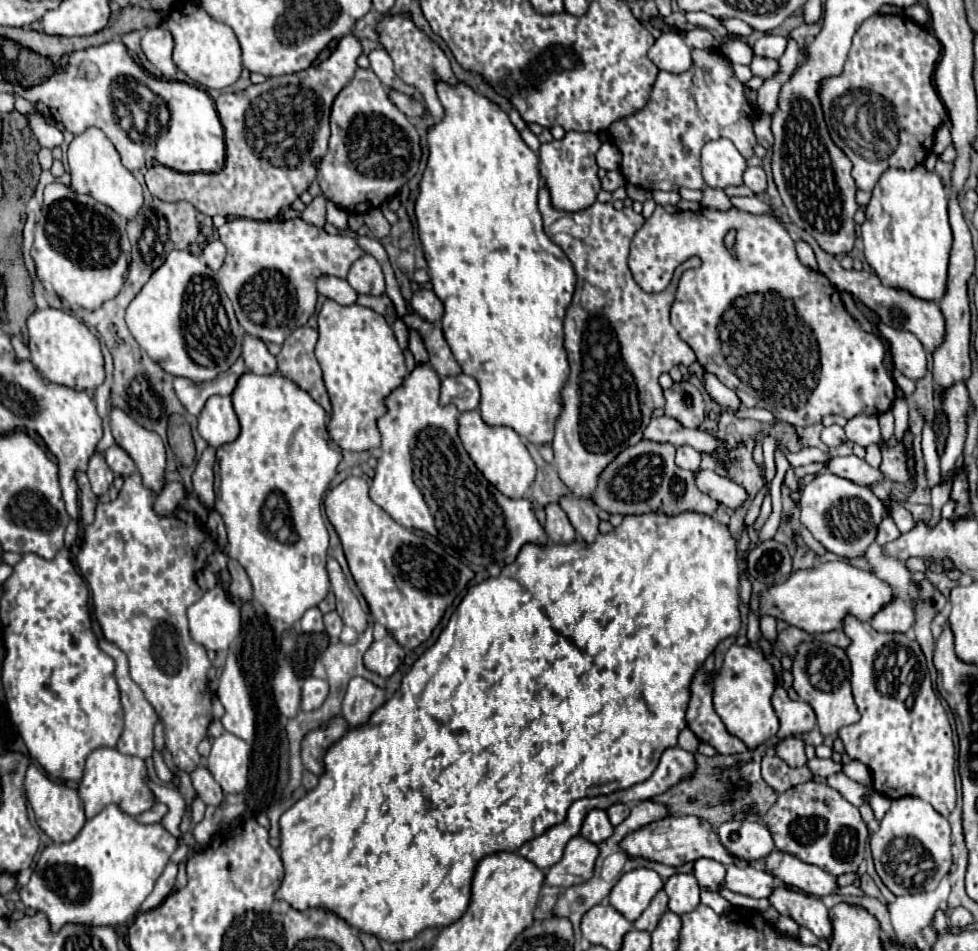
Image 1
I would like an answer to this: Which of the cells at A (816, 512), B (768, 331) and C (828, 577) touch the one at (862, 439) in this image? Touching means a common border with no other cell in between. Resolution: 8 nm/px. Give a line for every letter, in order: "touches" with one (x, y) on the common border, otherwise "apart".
A: apart
B: touches (863, 413)
C: apart

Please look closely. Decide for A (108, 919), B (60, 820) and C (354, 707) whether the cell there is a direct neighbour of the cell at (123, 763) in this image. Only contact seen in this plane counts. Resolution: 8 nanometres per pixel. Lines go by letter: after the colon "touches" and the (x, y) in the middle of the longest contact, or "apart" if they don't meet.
A: touches (119, 806)
B: touches (82, 802)
C: apart

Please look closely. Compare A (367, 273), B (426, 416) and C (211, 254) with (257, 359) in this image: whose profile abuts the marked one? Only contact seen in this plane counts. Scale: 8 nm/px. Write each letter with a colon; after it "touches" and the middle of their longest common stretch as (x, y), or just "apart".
A: apart
B: apart
C: apart

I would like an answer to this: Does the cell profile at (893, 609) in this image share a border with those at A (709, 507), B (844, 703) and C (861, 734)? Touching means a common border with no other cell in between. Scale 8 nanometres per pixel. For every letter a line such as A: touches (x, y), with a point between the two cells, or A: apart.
A: apart
B: apart
C: touches (886, 631)

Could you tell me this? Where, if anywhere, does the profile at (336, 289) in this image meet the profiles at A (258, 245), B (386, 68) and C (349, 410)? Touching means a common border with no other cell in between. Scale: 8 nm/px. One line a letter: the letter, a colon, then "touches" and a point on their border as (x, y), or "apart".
A: touches (327, 274)
B: apart
C: touches (339, 303)

